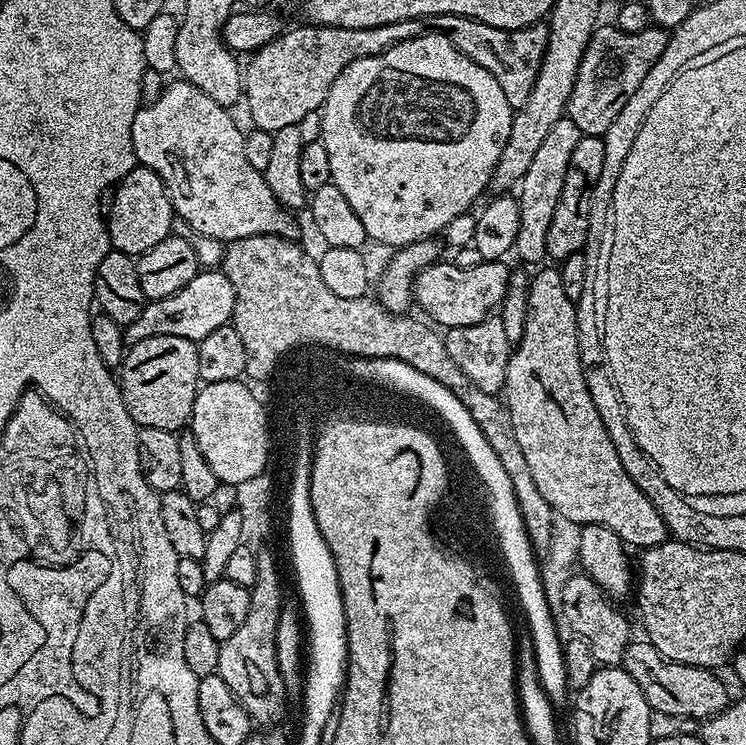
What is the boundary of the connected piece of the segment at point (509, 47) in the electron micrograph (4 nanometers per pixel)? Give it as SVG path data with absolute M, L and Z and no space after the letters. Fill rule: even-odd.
M442 14L435 17L435 31L441 32L470 62L478 62L482 70L490 70L494 74L494 82L502 86L502 94L506 94L506 102L510 102L513 110L520 108L530 98L532 87L528 85L528 60L532 60L532 52L536 52L536 40L528 40L528 32L524 28L518 30L502 30L498 26L486 26L486 22L478 22L469 16L451 16Z

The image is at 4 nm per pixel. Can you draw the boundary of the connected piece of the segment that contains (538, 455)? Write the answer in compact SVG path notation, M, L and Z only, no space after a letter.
M555 267L543 268L539 269L541 272L537 276L531 277L528 285L526 326L522 330L522 338L512 349L512 357L508 360L508 369L504 379L503 391L509 392L509 396L506 396L506 403L510 422L514 422L514 438L518 438L518 446L522 446L522 455L526 457L526 462L530 465L530 474L534 478L534 483L538 485L538 490L542 490L542 498L546 498L546 502L550 502L553 513L559 519L561 516L562 519L576 524L575 526L585 524L606 526L610 530L614 530L614 534L618 534L618 538L623 540L625 545L631 546L633 549L636 547L636 550L658 546L662 541L669 539L668 527L662 522L662 514L658 514L658 510L654 510L654 502L650 502L650 498L646 498L646 494L642 494L642 490L638 490L638 486L634 486L634 478L630 478L630 474L626 474L626 469L622 467L618 453L614 450L614 442L610 442L610 434L606 434L606 426L602 426L602 418L598 418L598 409L590 398L590 390L586 390L586 378L582 374L582 362L578 354L578 334L580 331L576 325L575 303L564 293L559 271Z

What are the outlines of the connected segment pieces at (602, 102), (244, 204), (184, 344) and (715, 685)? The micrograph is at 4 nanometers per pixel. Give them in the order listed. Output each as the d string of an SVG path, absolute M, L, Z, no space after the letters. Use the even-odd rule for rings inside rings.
M617 26L597 27L595 34L586 46L586 54L582 58L582 66L578 66L578 78L574 82L574 90L570 94L567 119L578 126L585 136L604 136L606 130L614 123L614 118L626 106L626 101L638 90L642 78L650 71L650 66L662 58L662 50L666 50L669 33L665 29L649 26L637 33L624 33Z
M176 78L176 81L153 102L152 109L149 112L141 110L137 112L134 118L132 123L132 145L134 146L134 154L137 161L143 167L154 170L154 174L158 174L158 178L162 178L172 203L173 213L179 219L185 220L198 235L206 235L221 242L231 242L241 240L242 238L250 238L251 236L284 236L288 240L296 240L298 234L296 234L296 224L292 221L293 213L287 208L280 207L280 203L274 198L274 194L270 194L270 186L266 186L266 178L263 171L250 166L250 161L246 159L245 133L243 131L240 132L235 118L231 116L232 114L229 109L222 107L218 102L214 102L214 98L210 98L210 94L206 94L201 88L191 84L189 80Z
M159 336L146 338L125 351L118 368L118 383L126 410L130 410L130 418L137 426L179 433L191 421L194 398L202 384L197 345L195 340Z
M636 638L628 645L622 665L626 674L638 682L638 690L646 698L653 713L664 716L681 716L684 720L707 722L727 708L730 703L728 688L719 680L717 673L710 668L686 666L667 660L647 639Z

